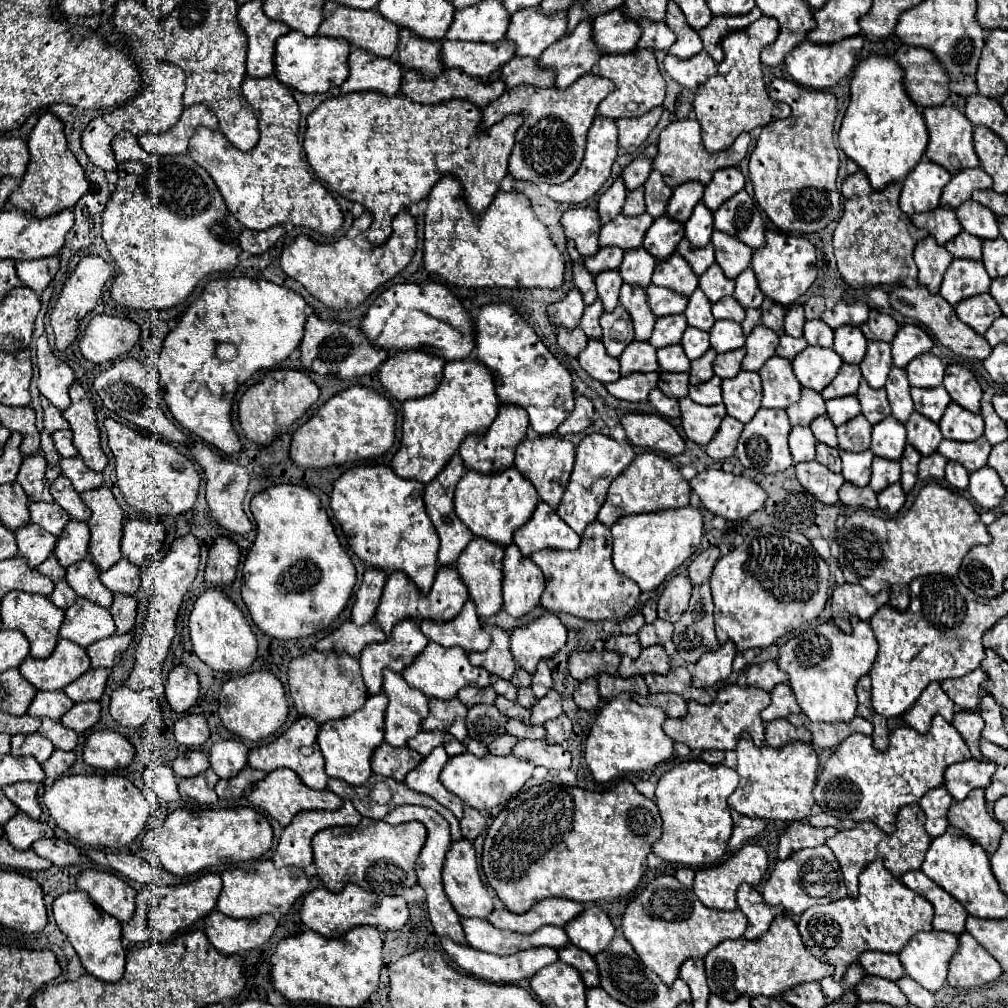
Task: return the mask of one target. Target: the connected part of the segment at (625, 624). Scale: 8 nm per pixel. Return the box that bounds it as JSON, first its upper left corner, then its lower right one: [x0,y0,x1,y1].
[620,612,644,634]

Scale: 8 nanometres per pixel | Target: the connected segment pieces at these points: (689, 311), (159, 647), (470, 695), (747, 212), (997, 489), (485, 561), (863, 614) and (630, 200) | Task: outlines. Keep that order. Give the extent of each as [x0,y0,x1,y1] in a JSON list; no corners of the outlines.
[[684,288,714,330],[126,534,200,690],[458,686,496,708],[714,190,764,250],[968,466,1006,510],[456,538,506,618],[832,582,890,632],[622,186,646,216]]

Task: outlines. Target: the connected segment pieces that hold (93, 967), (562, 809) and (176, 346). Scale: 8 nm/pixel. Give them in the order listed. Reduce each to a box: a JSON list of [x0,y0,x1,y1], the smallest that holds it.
[[52,890,126,982],[482,780,662,912],[156,278,306,454]]

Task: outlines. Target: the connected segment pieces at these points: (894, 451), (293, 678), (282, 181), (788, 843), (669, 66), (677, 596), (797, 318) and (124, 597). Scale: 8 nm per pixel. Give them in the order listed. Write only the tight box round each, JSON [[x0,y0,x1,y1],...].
[[870,418,906,460],[288,652,368,724],[188,76,344,236],[778,822,836,860],[664,50,718,90],[658,576,692,622],[784,304,806,338],[108,594,136,634]]

